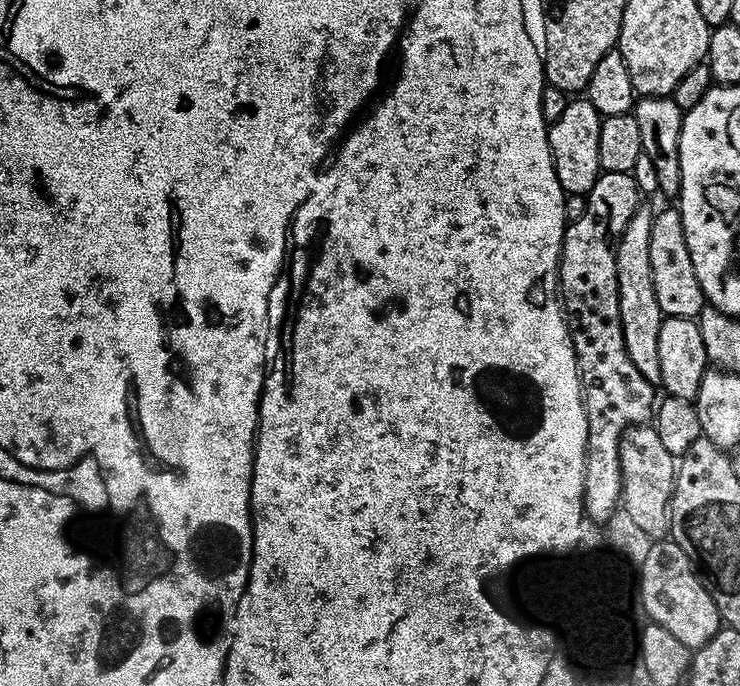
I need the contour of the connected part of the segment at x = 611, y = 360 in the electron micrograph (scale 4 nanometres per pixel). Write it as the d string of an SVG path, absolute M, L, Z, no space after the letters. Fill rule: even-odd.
M601 171L599 178L596 179L594 186L586 195L588 201L586 202L586 210L582 214L582 218L571 221L564 230L564 241L560 247L558 292L562 297L562 307L566 313L568 326L572 333L572 344L576 348L576 365L580 367L580 387L584 393L584 409L588 411L588 431L592 434L596 434L596 432L619 434L635 425L649 423L653 419L654 405L658 400L658 396L652 393L655 392L652 383L646 378L642 378L642 374L638 374L638 366L634 366L634 362L630 362L630 354L626 354L626 342L622 338L622 318L618 310L618 262L616 261L616 251L618 250L618 242L622 238L622 230L626 230L626 222L630 222L630 218L635 214L638 205L641 203L642 193L636 187L636 179L632 177L631 172Z

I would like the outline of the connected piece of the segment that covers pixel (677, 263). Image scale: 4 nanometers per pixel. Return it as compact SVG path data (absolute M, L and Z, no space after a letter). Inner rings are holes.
M679 207L664 208L652 217L650 270L654 274L654 294L658 294L658 306L665 316L699 317L706 301L698 274L694 274L694 262L690 262L690 250L686 246Z

